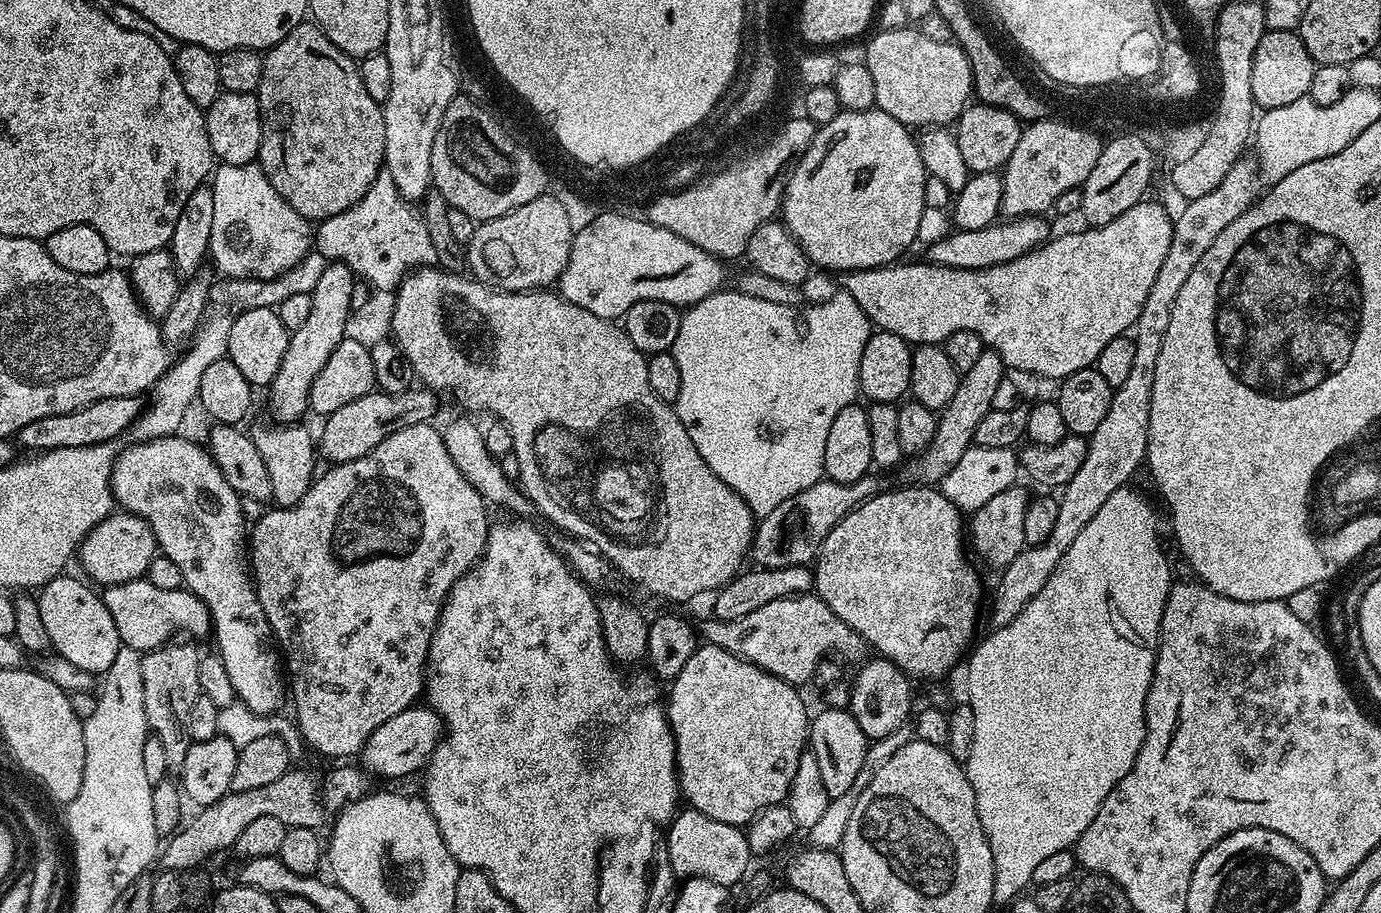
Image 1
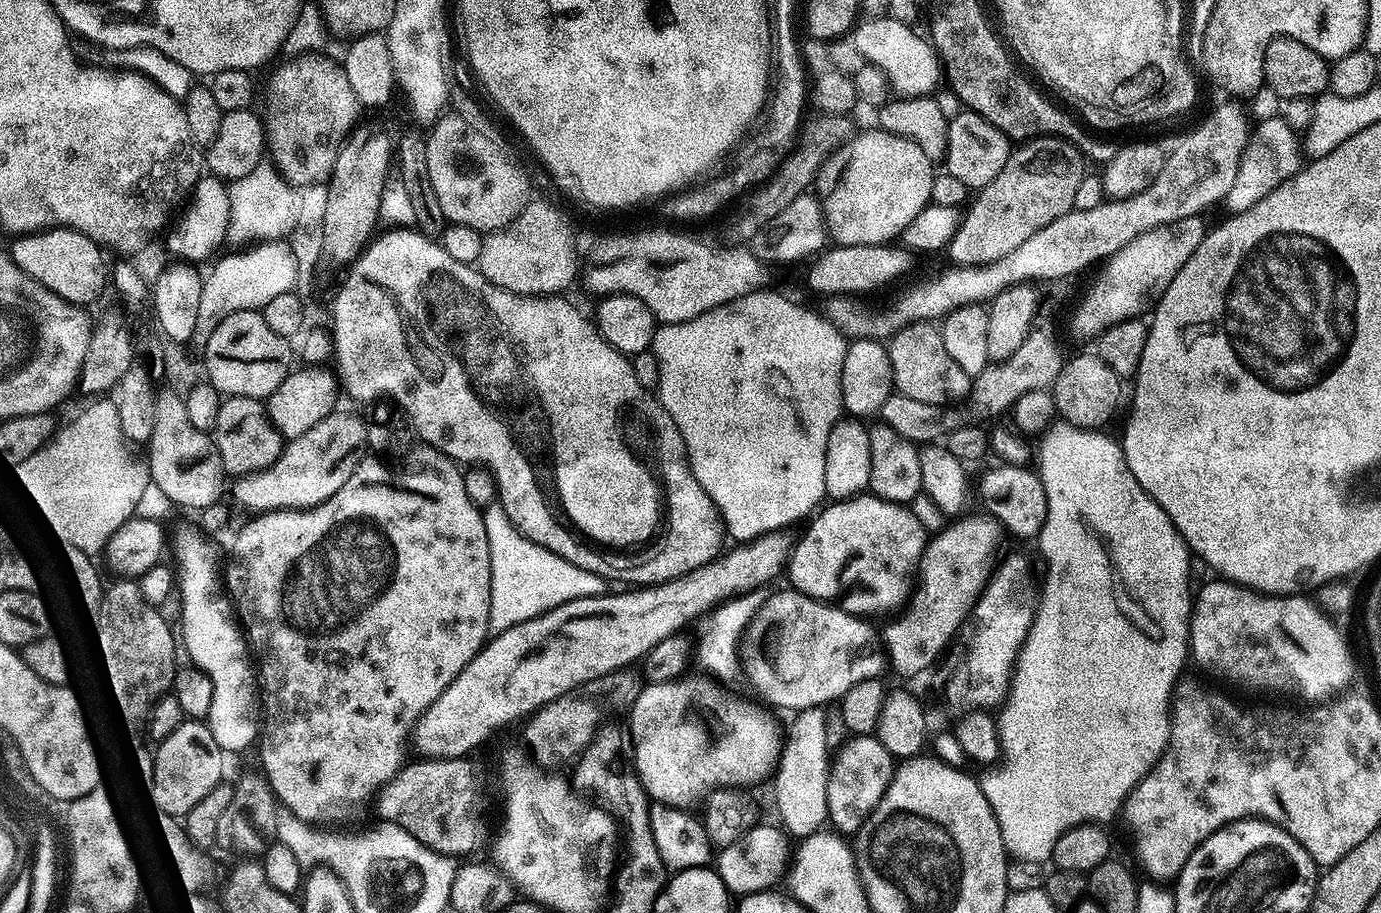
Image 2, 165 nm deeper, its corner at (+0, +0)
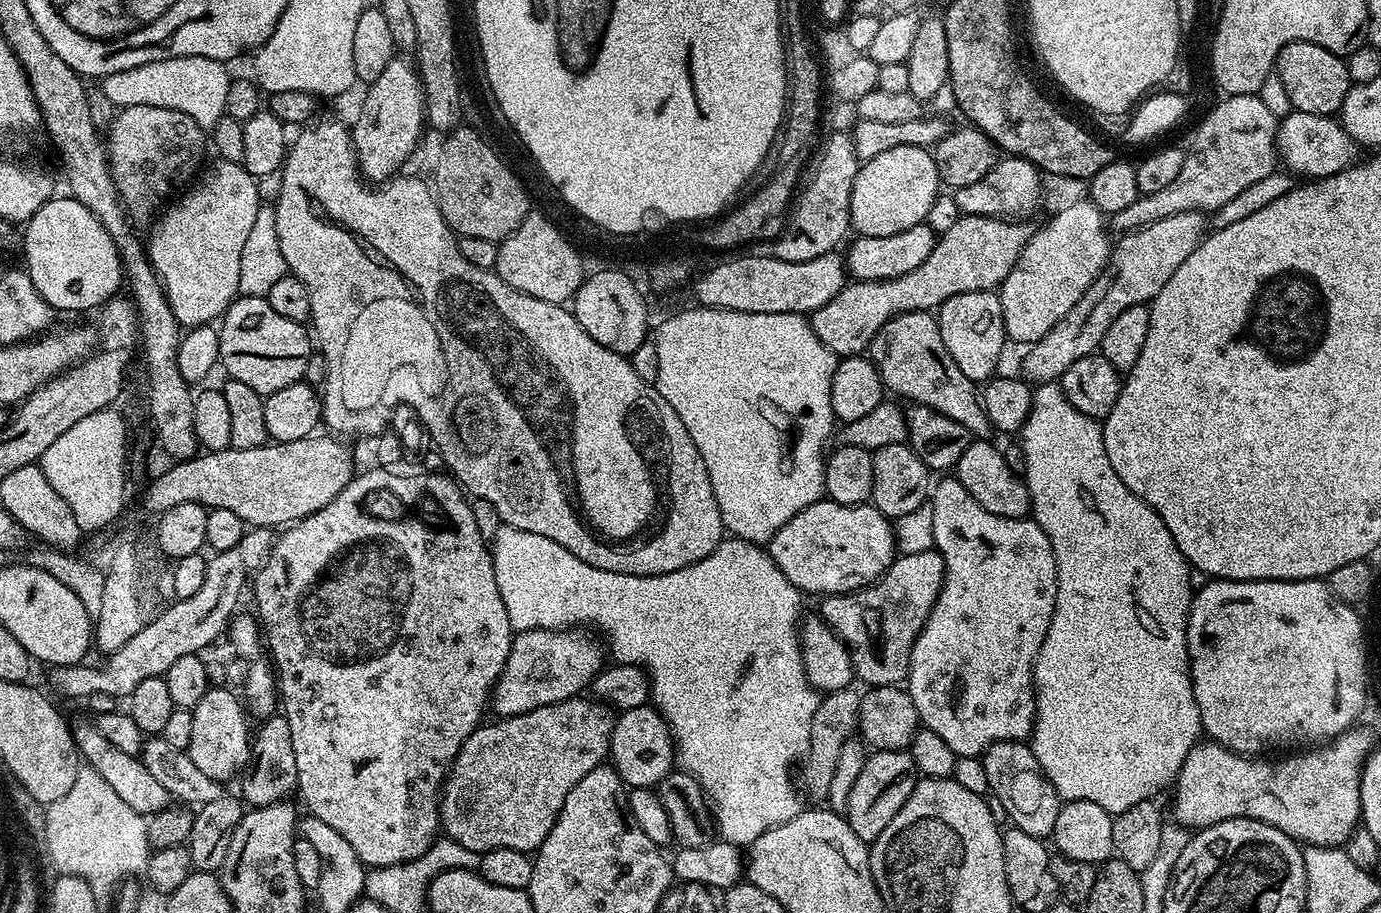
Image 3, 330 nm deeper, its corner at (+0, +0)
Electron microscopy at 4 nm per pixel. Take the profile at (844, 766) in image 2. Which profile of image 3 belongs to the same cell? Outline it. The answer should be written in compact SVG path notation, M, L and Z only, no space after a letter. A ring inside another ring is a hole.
M908 750L903 751L873 751L867 762L862 766L862 774L854 781L850 789L850 798L846 809L846 819L849 826L865 842L871 842L890 826L894 814L902 810L906 798L914 790L918 779L915 760Z

